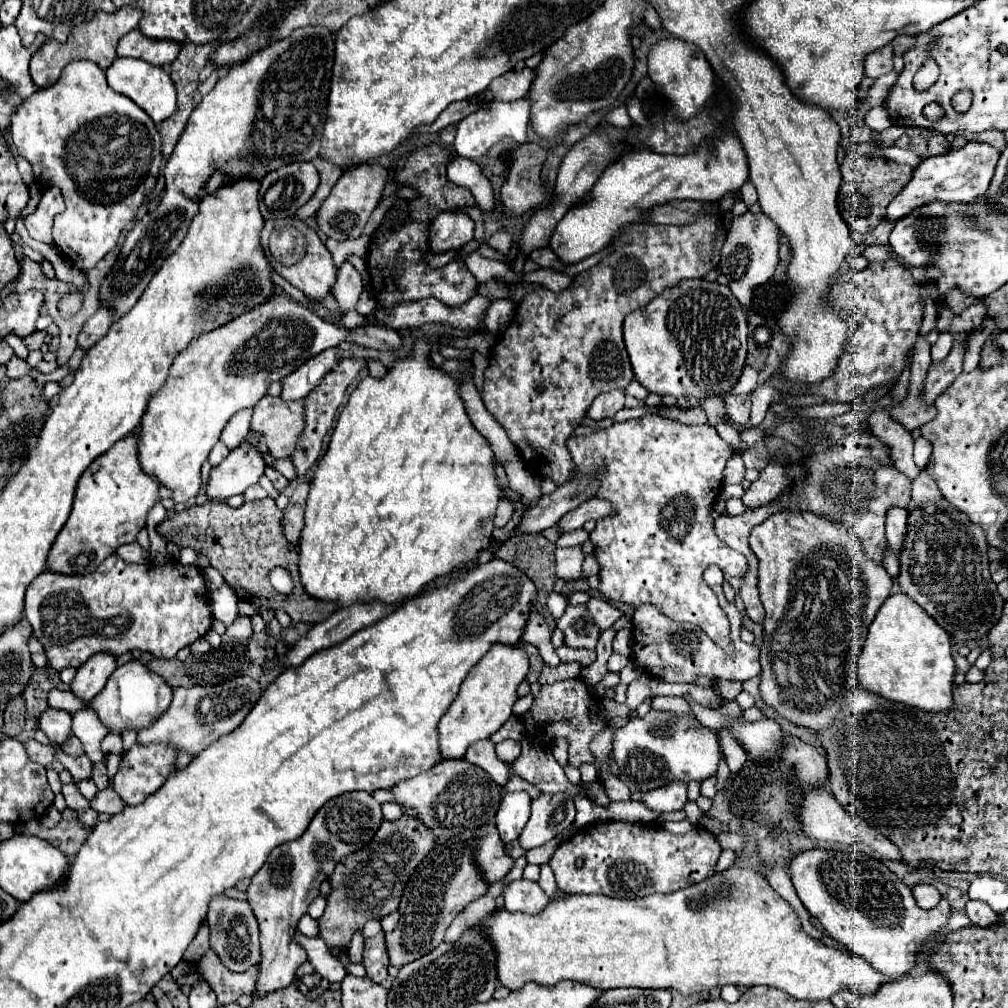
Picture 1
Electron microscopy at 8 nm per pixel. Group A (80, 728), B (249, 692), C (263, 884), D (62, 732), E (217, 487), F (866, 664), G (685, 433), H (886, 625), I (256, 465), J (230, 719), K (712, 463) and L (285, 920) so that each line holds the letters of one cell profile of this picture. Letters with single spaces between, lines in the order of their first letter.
A
B J
C L
D
E I
F H
G K

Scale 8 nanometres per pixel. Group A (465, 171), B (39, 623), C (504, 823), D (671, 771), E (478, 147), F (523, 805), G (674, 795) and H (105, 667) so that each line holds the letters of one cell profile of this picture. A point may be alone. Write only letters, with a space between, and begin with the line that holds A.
A
B
C F
D
E
G
H

